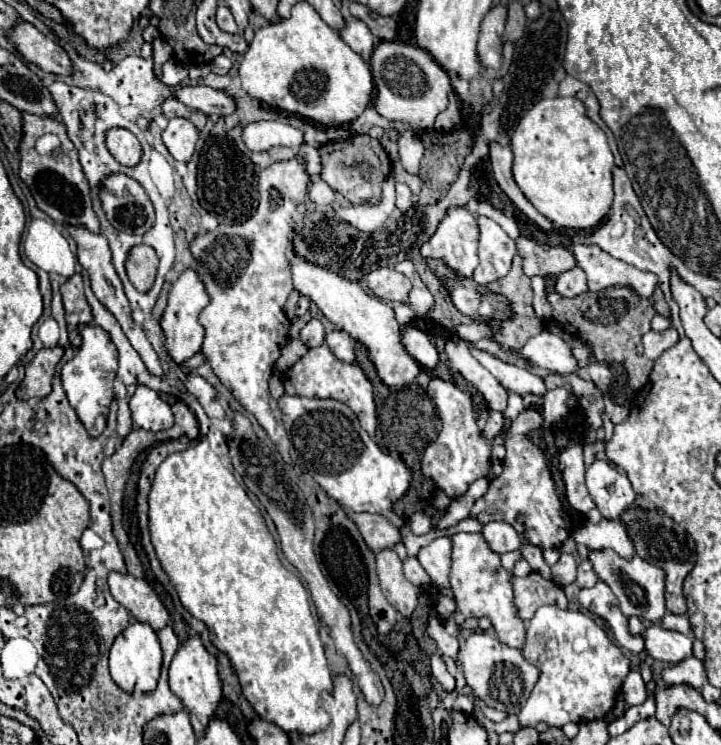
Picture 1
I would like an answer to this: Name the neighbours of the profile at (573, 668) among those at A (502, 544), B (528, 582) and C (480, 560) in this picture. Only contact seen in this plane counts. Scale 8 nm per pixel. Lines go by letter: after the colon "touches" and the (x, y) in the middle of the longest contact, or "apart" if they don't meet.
A: apart
B: touches (547, 604)
C: touches (525, 635)

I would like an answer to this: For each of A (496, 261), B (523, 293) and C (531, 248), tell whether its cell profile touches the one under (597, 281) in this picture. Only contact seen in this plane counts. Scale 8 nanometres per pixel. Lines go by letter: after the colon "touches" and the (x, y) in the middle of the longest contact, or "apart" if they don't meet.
A: apart
B: apart
C: touches (575, 258)

